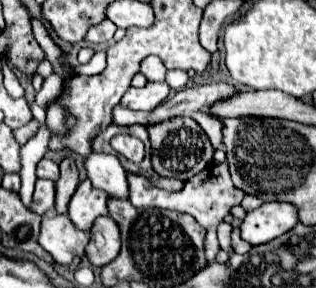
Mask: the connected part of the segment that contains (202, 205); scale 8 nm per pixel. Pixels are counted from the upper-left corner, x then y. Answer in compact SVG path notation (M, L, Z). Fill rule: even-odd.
M212 162L210 166L206 166L200 174L196 174L194 178L184 182L184 188L180 192L170 192L170 190L162 190L150 184L148 178L138 176L138 174L128 174L128 188L130 188L130 202L136 208L142 206L150 206L150 208L162 208L162 210L176 210L176 212L184 212L196 218L196 222L208 232L206 234L206 258L208 262L212 262L216 258L216 254L220 252L218 246L218 238L216 238L216 228L218 224L226 218L226 214L230 214L230 210L234 206L238 206L242 202L242 198L246 196L240 188L236 188L230 180L230 170L228 170L228 162Z

